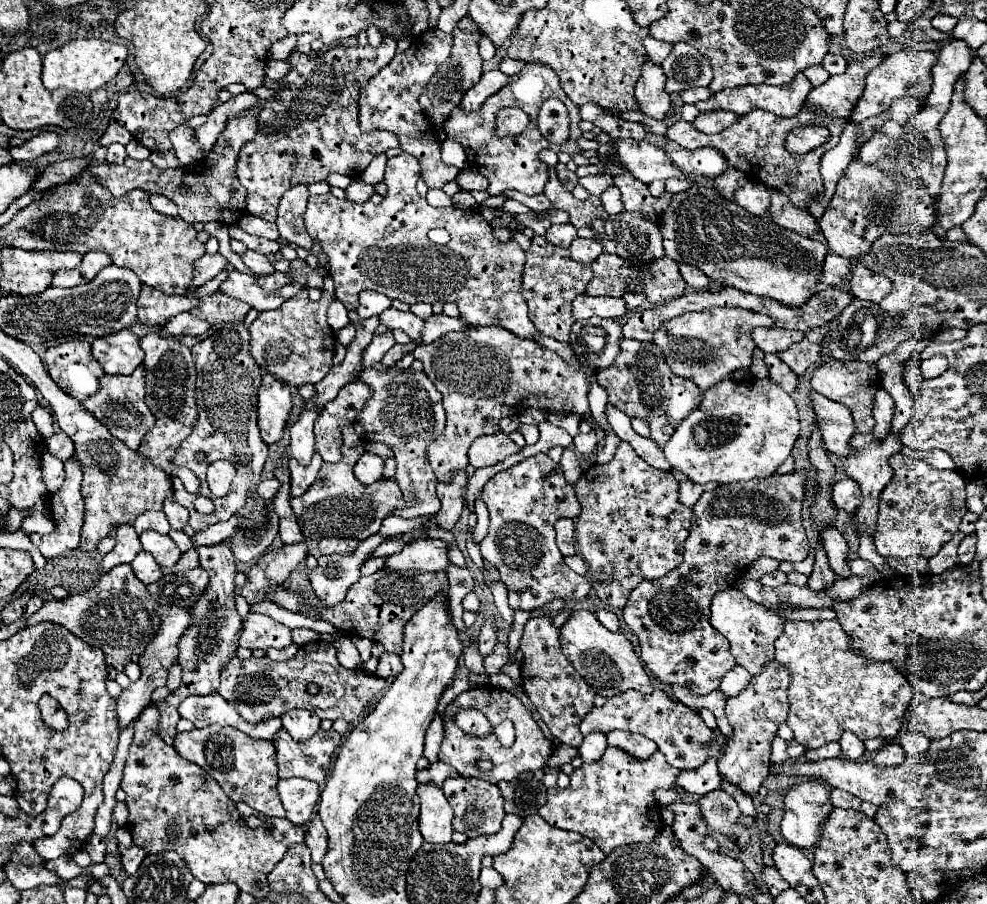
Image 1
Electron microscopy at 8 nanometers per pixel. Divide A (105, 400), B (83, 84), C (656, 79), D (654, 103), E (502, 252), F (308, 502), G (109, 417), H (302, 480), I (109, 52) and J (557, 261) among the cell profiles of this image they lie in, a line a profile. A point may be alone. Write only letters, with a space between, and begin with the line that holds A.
A G
B I
C D
E
F
H
J

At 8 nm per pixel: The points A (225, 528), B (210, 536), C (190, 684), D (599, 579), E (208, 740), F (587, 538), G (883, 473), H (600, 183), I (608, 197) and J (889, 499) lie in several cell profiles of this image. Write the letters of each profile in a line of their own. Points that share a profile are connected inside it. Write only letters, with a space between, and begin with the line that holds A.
A B
C
D F
E
G
H
I
J

